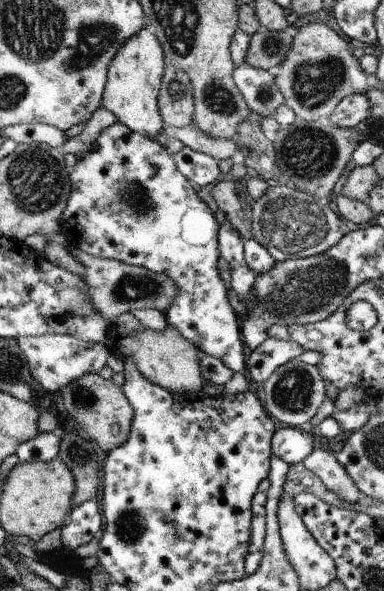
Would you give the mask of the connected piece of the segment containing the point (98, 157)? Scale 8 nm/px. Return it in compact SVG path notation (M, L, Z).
M119 121L102 130L97 136L100 145L81 157L70 153L64 156L70 176L71 192L63 212L61 233L69 245L97 258L113 259L131 266L143 266L153 272L167 274L179 294L165 310L168 326L173 326L203 353L218 358L234 373L246 367L246 352L240 330L240 318L235 314L225 282L219 276L217 264L218 232L221 218L197 195L198 187L179 172L162 139L139 134Z

